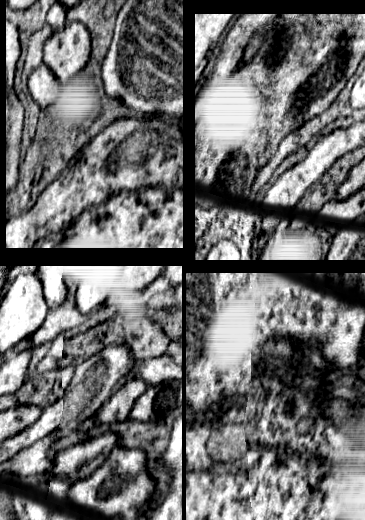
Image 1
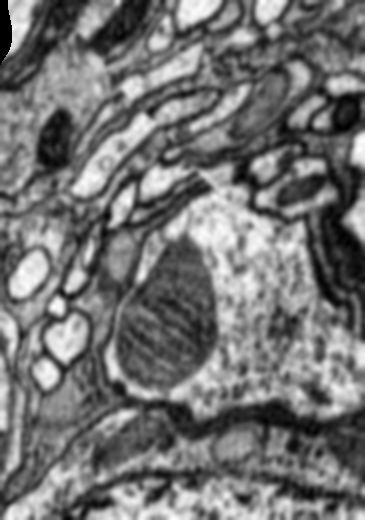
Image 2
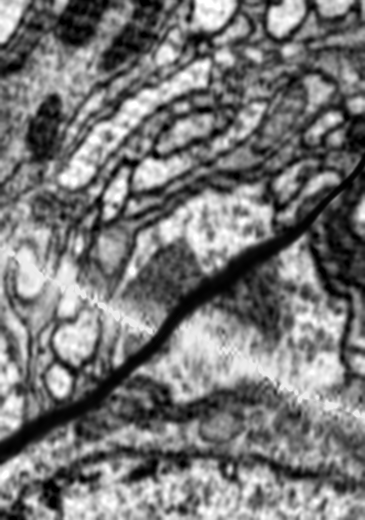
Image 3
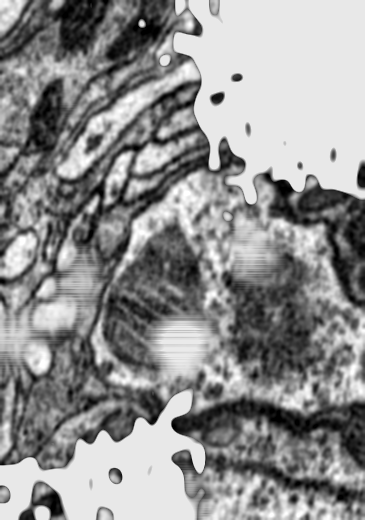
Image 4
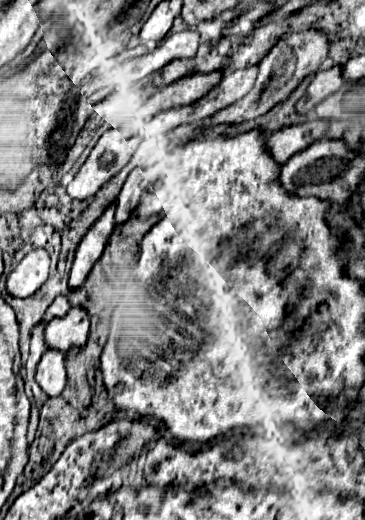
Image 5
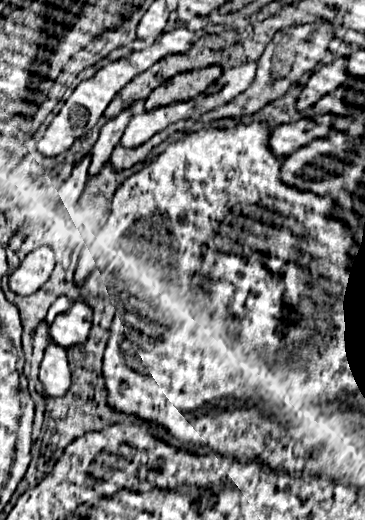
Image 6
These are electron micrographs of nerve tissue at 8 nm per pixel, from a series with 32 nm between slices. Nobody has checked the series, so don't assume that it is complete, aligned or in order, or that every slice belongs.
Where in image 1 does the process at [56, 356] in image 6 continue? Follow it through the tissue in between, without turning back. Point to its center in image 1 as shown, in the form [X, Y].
[44, 88]

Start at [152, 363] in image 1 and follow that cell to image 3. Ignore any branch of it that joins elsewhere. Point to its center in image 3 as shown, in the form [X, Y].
[364, 105]

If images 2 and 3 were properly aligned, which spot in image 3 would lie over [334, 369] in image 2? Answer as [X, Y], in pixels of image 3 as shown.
[303, 341]

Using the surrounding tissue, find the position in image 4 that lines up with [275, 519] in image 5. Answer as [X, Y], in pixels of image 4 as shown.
[261, 499]

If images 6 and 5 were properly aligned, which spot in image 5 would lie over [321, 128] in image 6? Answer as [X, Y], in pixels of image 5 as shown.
[324, 130]

